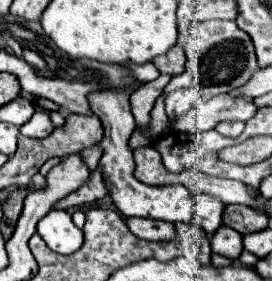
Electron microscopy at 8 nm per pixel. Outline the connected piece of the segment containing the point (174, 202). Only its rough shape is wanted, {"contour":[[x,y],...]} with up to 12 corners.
{"contour":[[127,88],[91,92],[103,124],[99,168],[125,218],[189,222],[185,186],[133,176],[127,142],[137,124]]}

